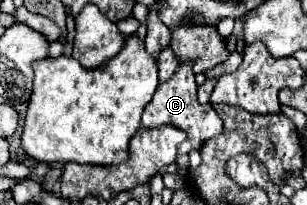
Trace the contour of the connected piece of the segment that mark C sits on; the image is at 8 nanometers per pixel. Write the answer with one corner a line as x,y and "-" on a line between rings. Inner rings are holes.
182,64
178,66
176,74
158,86
152,102
146,106
144,114
142,114
142,126
144,128
158,128
158,126
176,126
182,128
188,138
186,142
182,142
182,152
188,154
192,150
200,150
202,144
214,136
218,136
222,132
222,120
216,114
216,110
210,104
200,104
196,100
196,80
194,80
194,72
192,72
192,64

